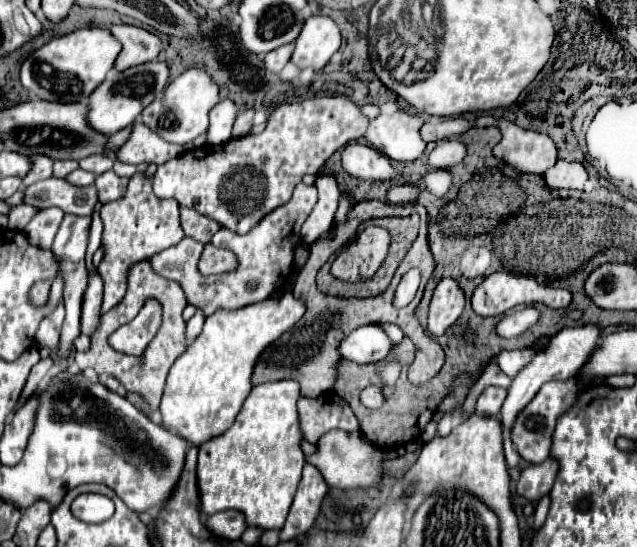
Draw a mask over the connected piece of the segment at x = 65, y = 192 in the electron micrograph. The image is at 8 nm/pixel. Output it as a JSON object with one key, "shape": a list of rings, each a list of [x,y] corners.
{"shape":[[[50,177],[26,187],[24,203],[40,209],[58,207],[72,215],[92,215],[94,205],[98,203],[98,193],[94,185],[74,187],[64,179]]]}

